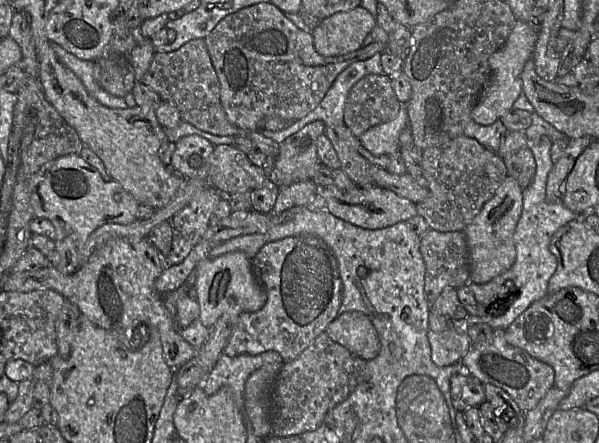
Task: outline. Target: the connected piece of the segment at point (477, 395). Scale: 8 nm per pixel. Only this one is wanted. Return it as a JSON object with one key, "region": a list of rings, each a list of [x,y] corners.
{"region":[[[465,371],[450,378],[450,395],[456,411],[464,412],[468,408],[478,408],[486,401],[484,385]]]}

